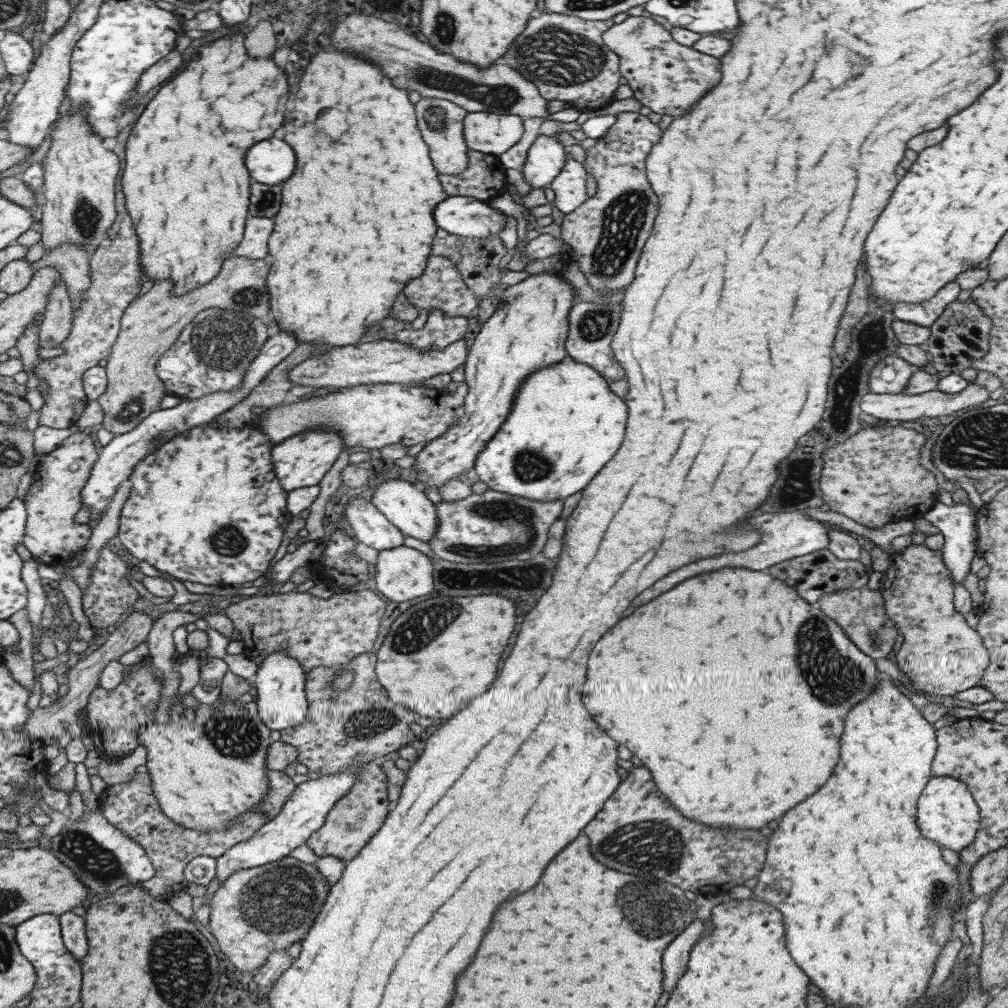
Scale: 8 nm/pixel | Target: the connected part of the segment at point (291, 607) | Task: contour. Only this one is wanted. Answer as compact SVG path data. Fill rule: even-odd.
M369 590L333 592L327 599L290 591L250 596L231 603L225 616L241 631L243 653L251 662L259 665L271 652L285 652L285 656L297 660L307 675L315 666L339 668L357 655L371 651L386 606L385 601Z

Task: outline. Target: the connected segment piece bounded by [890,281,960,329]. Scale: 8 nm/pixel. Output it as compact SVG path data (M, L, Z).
M955 281L949 282L943 288L939 288L929 300L923 300L923 302L917 302L917 304L895 302L890 306L891 313L897 320L911 322L930 329L931 324L943 312L943 308L949 302L956 300L959 290L960 286Z

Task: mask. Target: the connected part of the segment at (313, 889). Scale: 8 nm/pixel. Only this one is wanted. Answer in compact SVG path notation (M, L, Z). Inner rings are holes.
M285 857L256 868L233 872L225 878L214 892L209 902L208 926L211 934L225 954L225 958L241 972L249 972L265 964L271 952L287 950L295 941L303 939L309 926L321 908L330 886L314 864L300 862L293 857Z

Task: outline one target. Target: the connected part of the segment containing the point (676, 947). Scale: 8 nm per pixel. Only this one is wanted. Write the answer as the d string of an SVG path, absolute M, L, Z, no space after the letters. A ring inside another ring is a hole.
M695 920L689 923L689 926L669 942L669 946L665 948L661 962L663 962L663 992L671 992L675 982L679 980L679 976L685 970L687 964L687 954L691 950L691 946L697 942L697 938L703 934L703 922Z

